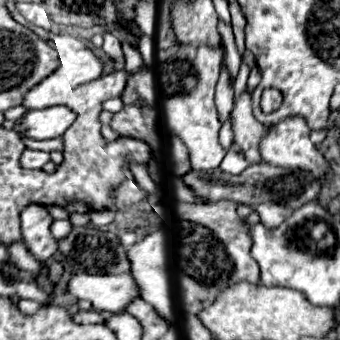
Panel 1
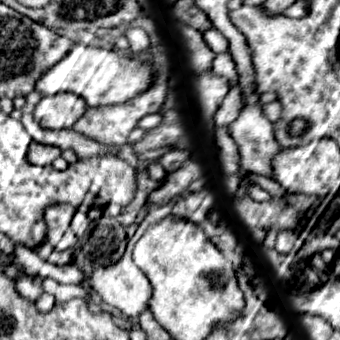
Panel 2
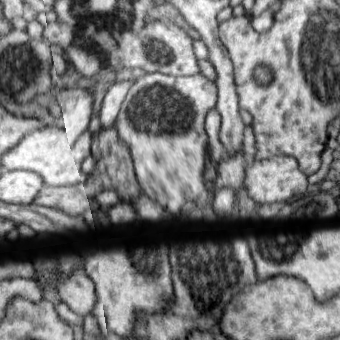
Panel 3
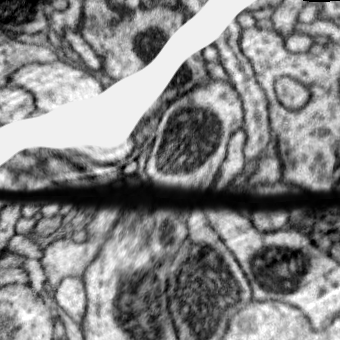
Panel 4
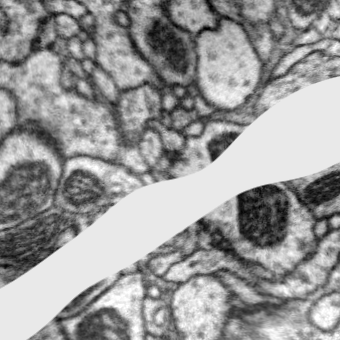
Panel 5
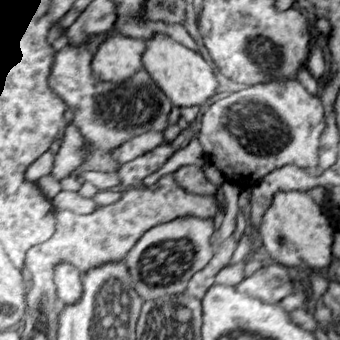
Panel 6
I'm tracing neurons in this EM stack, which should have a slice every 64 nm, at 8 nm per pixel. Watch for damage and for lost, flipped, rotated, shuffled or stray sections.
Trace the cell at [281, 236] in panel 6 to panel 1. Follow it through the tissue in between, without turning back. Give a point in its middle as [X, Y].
[286, 142]

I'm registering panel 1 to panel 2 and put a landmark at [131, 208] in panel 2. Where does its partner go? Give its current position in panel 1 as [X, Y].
[128, 222]

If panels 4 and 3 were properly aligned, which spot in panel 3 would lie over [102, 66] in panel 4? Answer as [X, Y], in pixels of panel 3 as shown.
[97, 68]

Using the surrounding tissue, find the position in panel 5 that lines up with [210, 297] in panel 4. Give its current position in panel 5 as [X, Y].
[36, 242]

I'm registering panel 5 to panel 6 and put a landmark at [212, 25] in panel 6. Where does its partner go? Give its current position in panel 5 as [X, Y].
[300, 70]

